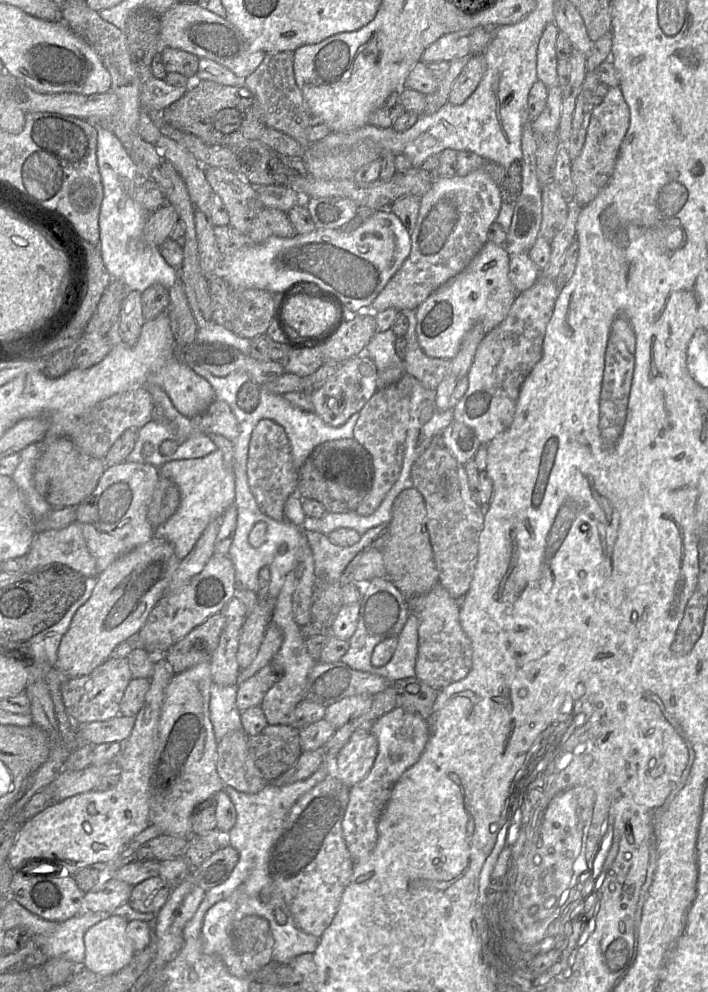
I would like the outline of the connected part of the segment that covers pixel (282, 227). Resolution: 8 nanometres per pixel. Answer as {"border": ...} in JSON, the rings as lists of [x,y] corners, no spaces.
{"border":[[[271,207],[263,208],[248,232],[250,243],[253,244],[262,243],[271,236],[291,238],[297,234],[287,213]]]}

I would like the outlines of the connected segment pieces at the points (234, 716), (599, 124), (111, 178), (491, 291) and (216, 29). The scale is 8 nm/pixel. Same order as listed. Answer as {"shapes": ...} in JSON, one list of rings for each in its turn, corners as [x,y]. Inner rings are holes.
{"shapes":[[[[212,682],[210,685],[210,720],[216,741],[230,731],[243,730],[241,711],[237,708],[238,686],[222,686]]],[[[619,86],[609,87],[603,102],[594,107],[581,153],[571,163],[572,180],[575,185],[575,203],[578,205],[584,207],[589,204],[608,184],[629,122],[630,111],[621,88]]],[[[98,127],[97,141],[97,162],[104,193],[99,214],[99,246],[103,263],[112,279],[121,280],[130,291],[143,293],[155,283],[170,289],[179,278],[179,272],[165,261],[158,247],[143,241],[148,212],[134,197],[141,179],[138,167],[113,132]]],[[[487,241],[463,271],[438,287],[415,309],[417,341],[427,356],[452,360],[459,352],[465,334],[474,325],[482,324],[489,333],[507,317],[518,294],[509,278],[509,258],[505,246]]],[[[178,2],[160,16],[161,41],[164,47],[177,48],[208,58],[227,67],[236,76],[247,78],[263,62],[267,53],[251,48],[235,25],[206,8],[201,3]]]]}

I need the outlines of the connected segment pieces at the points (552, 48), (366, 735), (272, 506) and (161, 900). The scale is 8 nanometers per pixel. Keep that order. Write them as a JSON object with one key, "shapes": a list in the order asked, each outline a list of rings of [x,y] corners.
{"shapes":[[[[554,22],[546,25],[537,49],[537,78],[547,88],[559,87],[557,75],[558,59],[556,56],[556,39],[559,29]]],[[[368,728],[355,731],[339,752],[332,773],[348,788],[362,781],[370,772],[378,753],[376,737]]],[[[261,419],[254,428],[249,444],[247,477],[250,490],[261,511],[282,522],[284,505],[298,490],[299,470],[293,463],[291,444],[284,427],[272,419]]],[[[161,877],[148,878],[133,886],[130,906],[142,913],[158,913],[169,899],[172,888]]]]}

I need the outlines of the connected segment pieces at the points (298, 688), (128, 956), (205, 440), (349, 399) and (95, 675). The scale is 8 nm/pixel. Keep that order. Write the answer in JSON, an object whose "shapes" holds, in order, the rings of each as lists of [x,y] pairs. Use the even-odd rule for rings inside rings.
{"shapes":[[[[294,570],[285,578],[283,586],[276,598],[272,612],[271,624],[283,632],[283,643],[272,661],[283,668],[283,676],[265,693],[260,704],[269,725],[290,725],[297,705],[304,700],[309,674],[317,661],[308,653],[306,640],[300,626],[294,620],[292,597],[296,588]]],[[[110,915],[92,926],[84,936],[83,965],[104,976],[112,976],[128,965],[136,951],[127,934],[127,925],[124,917]]],[[[148,383],[146,387],[153,399],[153,418],[139,429],[138,439],[133,450],[125,459],[125,462],[152,464],[153,466],[159,468],[168,461],[200,458],[218,449],[216,444],[208,436],[209,433],[203,433],[199,429],[195,428],[192,425],[190,418],[184,416],[175,408],[168,394],[161,386]],[[167,440],[176,442],[178,447],[170,454],[162,454],[160,452],[160,446]],[[146,442],[153,445],[153,450],[149,455],[145,455],[142,451],[143,445]]],[[[365,353],[355,356],[340,363],[336,374],[311,393],[314,413],[330,426],[341,426],[359,412],[378,389],[379,372],[373,360]]],[[[110,657],[88,675],[68,678],[60,687],[67,714],[75,723],[105,721],[116,717],[120,714],[120,702],[131,679],[126,658],[117,657]]]]}

